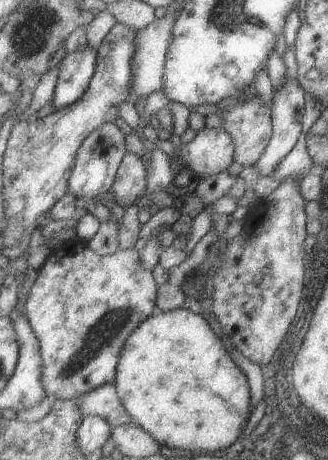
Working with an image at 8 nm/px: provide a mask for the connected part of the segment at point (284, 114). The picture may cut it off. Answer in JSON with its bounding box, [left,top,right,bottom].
[257,78,305,176]

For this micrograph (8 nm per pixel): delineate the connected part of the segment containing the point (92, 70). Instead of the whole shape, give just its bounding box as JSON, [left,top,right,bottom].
[52,44,98,110]

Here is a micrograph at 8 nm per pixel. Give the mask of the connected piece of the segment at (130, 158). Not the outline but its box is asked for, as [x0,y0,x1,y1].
[110,152,150,207]

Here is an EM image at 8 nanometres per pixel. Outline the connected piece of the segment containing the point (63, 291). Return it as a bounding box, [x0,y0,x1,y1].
[22,239,159,399]

